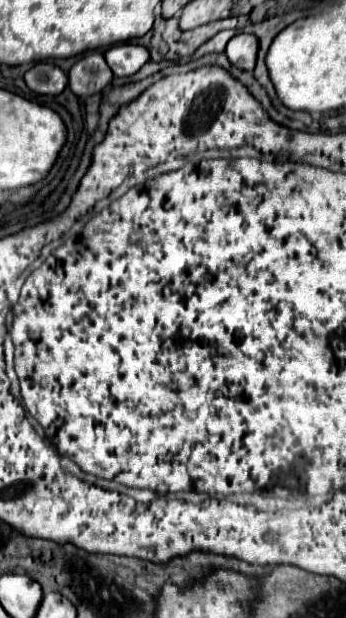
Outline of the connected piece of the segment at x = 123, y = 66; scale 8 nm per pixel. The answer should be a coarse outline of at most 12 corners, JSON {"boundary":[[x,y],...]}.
{"boundary":[[121,43],[105,51],[115,77],[135,75],[149,61],[143,45]]}

